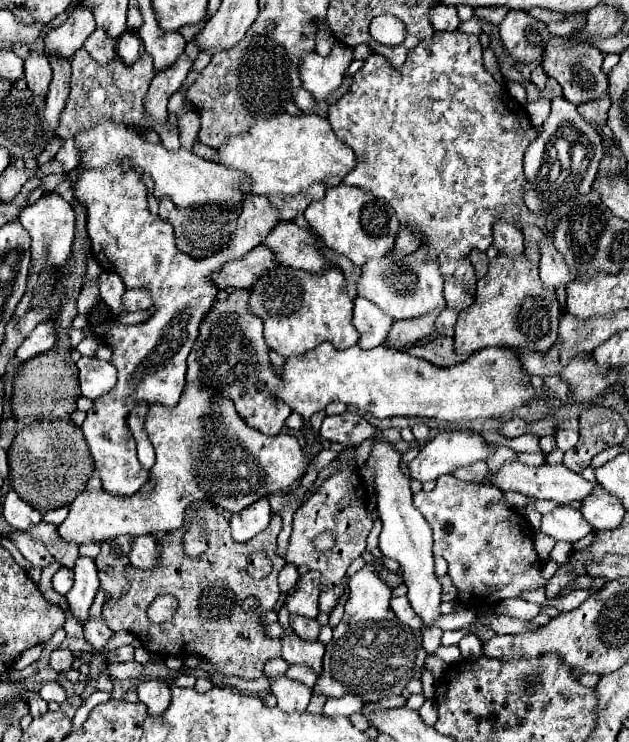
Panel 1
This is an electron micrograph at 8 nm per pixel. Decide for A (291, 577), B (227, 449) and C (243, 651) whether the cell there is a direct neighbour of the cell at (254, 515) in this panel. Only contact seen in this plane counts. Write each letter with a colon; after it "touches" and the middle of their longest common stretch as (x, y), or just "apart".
A: apart
B: touches (250, 504)
C: touches (253, 537)

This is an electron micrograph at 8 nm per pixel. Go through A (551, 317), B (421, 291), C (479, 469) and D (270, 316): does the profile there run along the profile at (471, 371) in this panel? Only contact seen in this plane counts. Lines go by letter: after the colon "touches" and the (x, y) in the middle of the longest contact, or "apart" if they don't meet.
A: touches (493, 346)
B: apart
C: apart
D: touches (320, 344)

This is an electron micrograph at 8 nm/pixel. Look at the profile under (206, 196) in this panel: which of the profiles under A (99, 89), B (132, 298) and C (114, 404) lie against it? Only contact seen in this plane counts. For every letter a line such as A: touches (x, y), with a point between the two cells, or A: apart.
A: touches (109, 119)
B: apart
C: touches (119, 164)

